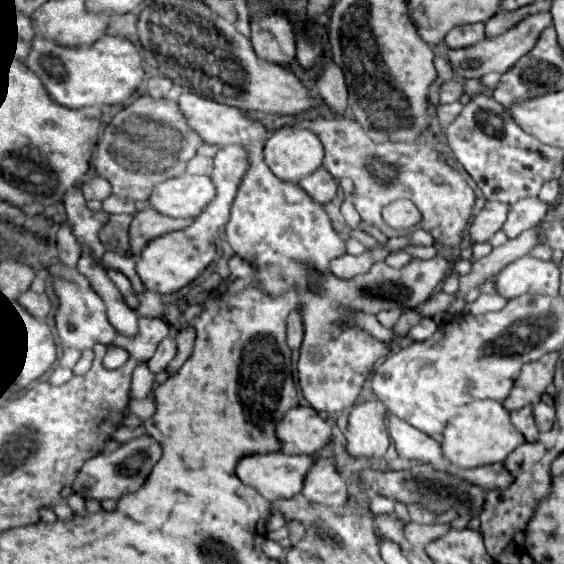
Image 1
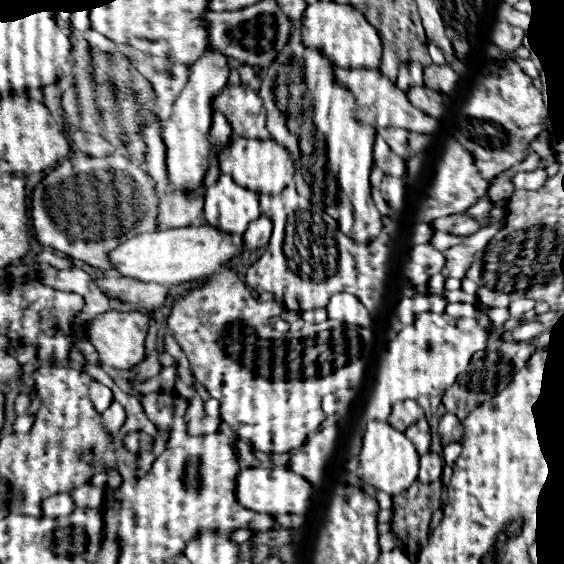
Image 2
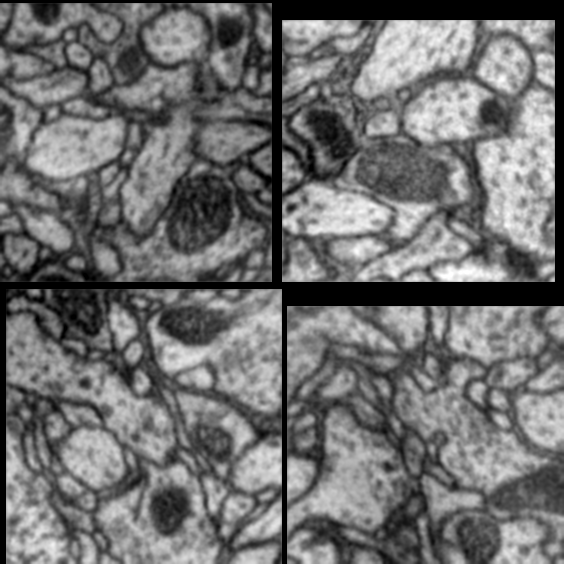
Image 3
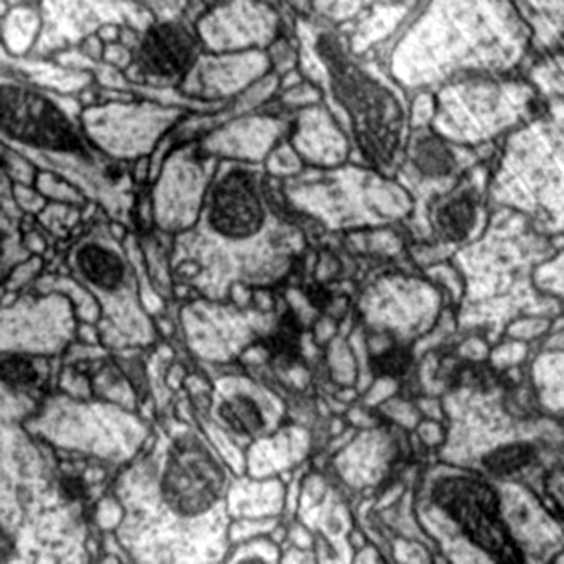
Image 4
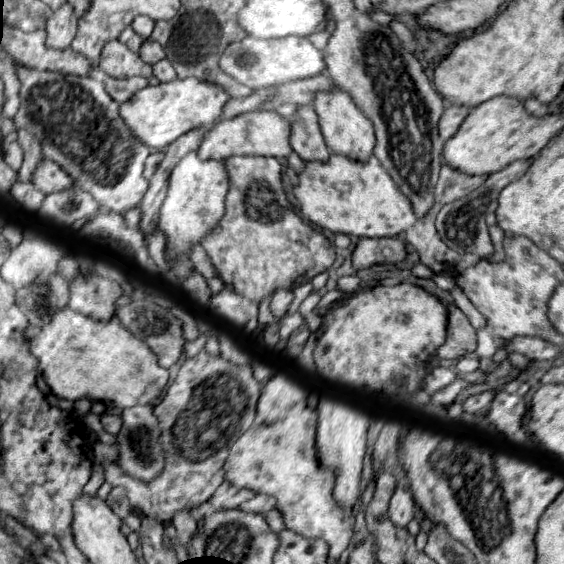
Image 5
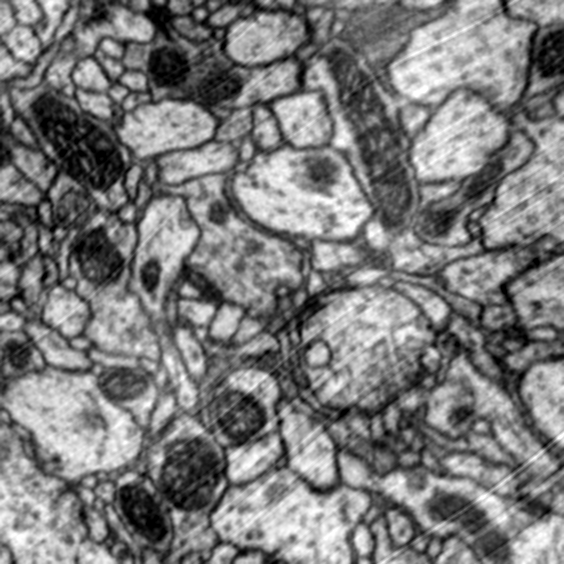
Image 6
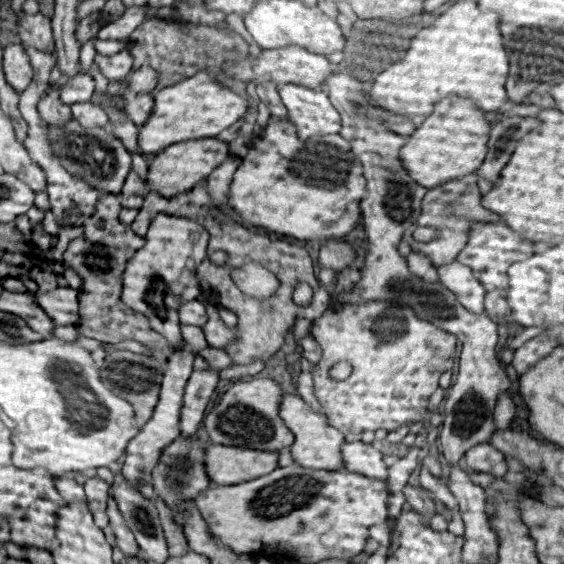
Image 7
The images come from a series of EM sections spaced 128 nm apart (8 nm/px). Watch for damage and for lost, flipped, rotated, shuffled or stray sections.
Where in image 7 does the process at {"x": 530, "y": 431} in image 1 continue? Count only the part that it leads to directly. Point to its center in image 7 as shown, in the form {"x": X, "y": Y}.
{"x": 21, "y": 304}

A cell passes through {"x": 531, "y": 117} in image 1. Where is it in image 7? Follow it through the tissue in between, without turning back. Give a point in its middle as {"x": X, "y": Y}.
{"x": 197, "y": 108}

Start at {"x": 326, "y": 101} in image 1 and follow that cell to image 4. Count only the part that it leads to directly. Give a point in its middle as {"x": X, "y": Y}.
{"x": 384, "y": 20}

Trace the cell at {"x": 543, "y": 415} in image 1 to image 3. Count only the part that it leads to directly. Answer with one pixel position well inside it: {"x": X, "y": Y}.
{"x": 66, "y": 484}

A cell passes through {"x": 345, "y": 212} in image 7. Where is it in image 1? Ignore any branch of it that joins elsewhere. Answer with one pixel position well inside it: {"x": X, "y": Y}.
{"x": 184, "y": 198}

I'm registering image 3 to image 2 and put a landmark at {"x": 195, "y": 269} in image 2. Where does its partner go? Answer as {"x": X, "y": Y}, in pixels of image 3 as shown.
{"x": 319, "y": 223}

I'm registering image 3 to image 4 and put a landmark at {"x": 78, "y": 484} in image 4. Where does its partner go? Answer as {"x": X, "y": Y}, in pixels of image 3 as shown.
{"x": 63, "y": 505}

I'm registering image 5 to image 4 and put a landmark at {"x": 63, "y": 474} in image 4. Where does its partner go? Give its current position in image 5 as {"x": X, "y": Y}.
{"x": 73, "y": 412}

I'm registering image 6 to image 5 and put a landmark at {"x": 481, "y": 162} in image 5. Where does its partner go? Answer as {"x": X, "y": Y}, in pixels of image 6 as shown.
{"x": 461, "y": 158}

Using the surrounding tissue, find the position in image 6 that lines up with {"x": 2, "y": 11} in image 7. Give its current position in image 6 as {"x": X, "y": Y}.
{"x": 8, "y": 0}

